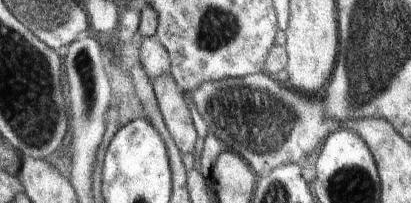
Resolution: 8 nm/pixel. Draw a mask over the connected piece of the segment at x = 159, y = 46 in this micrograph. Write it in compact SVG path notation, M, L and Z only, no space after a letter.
M148 37L143 41L140 49L140 62L152 80L173 74L173 62L170 51L155 37Z

